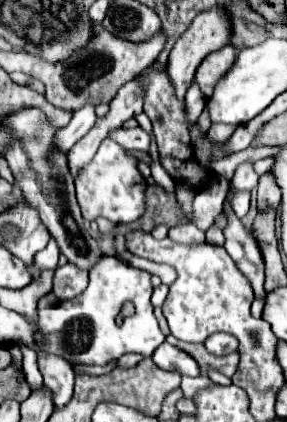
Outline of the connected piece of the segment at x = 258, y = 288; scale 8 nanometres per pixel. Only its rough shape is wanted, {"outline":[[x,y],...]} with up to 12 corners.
{"outline":[[228,201],[224,249],[264,301],[264,259]]}

